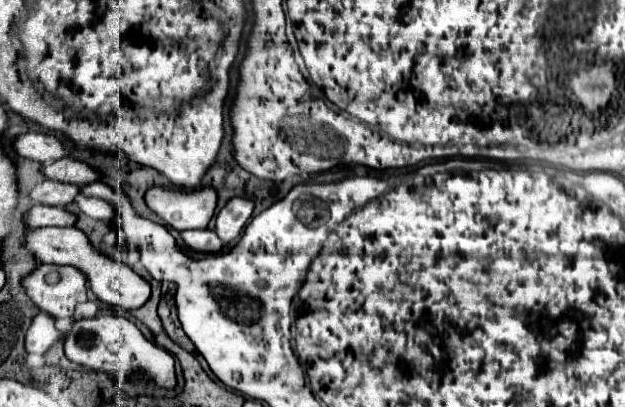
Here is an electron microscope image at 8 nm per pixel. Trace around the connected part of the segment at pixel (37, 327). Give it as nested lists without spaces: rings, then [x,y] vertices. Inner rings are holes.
[[[40,312],[26,334],[26,352],[44,354],[56,340],[62,338],[62,332],[56,330],[54,318],[50,314]]]

